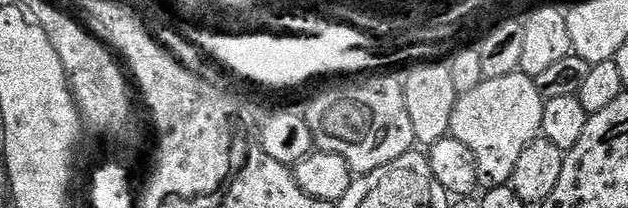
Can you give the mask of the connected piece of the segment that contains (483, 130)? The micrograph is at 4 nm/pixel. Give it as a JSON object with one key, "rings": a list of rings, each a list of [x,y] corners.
{"rings":[[[521,72],[488,78],[479,83],[459,97],[452,112],[450,134],[460,140],[460,144],[468,144],[472,156],[476,156],[478,185],[487,191],[509,183],[512,172],[516,172],[520,152],[524,152],[524,148],[541,135],[544,99],[533,78]]]}

